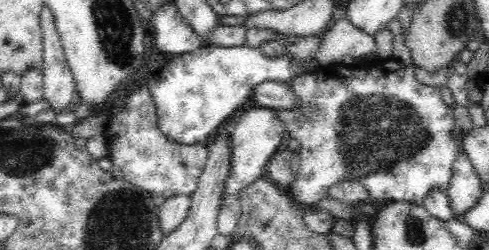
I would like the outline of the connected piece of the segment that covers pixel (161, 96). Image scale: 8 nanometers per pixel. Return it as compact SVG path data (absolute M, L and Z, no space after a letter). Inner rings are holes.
M201 47L193 53L173 55L157 73L149 75L151 95L157 107L159 131L175 143L197 145L207 143L225 121L243 113L247 97L253 97L253 89L265 81L289 85L299 77L317 71L323 63L317 57L295 61L289 53L283 57L267 57L257 47Z

